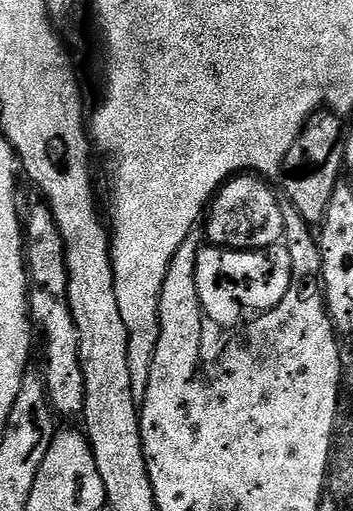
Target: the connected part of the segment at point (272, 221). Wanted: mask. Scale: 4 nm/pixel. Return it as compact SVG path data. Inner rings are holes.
M241 174L225 183L208 210L204 234L213 247L229 251L254 251L277 245L284 237L284 216L277 193L252 174Z

